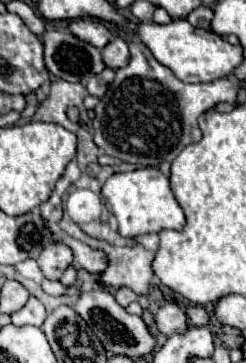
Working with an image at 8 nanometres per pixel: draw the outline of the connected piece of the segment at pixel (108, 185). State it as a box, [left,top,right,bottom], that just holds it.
[103,167,185,237]

